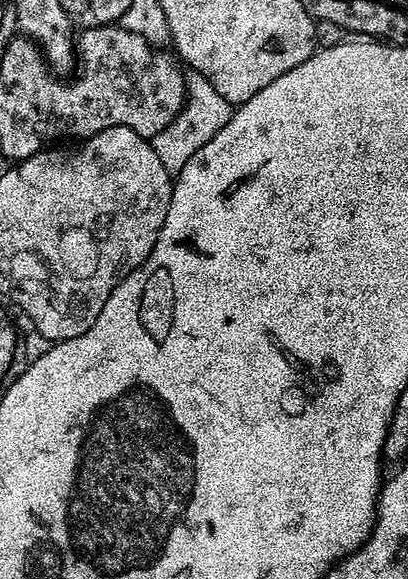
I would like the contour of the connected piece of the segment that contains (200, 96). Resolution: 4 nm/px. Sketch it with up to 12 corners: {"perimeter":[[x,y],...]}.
{"perimeter":[[186,75],[182,112],[153,139],[173,176],[229,124],[232,103]]}

